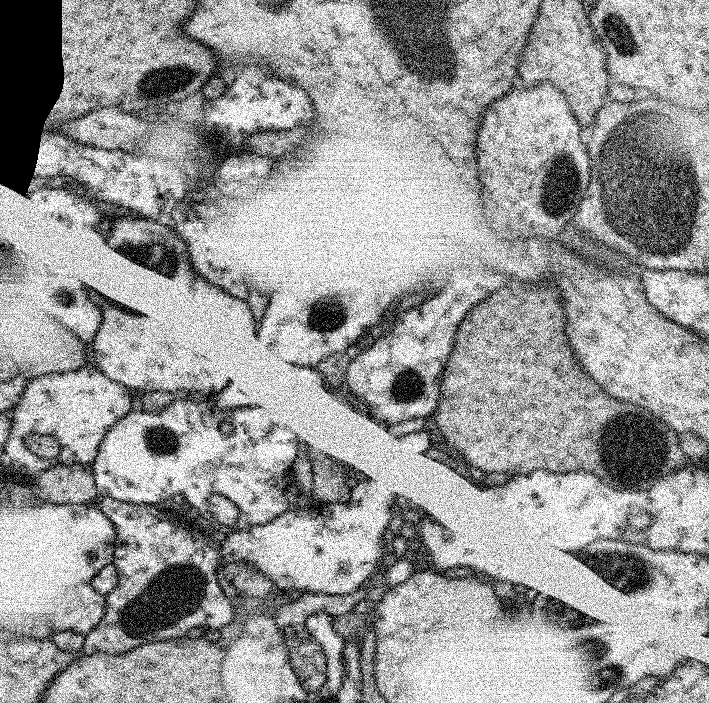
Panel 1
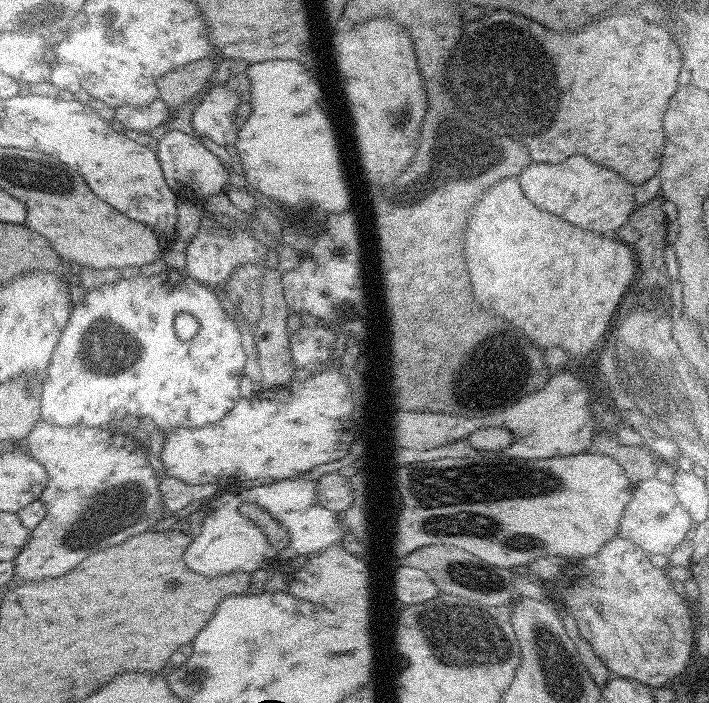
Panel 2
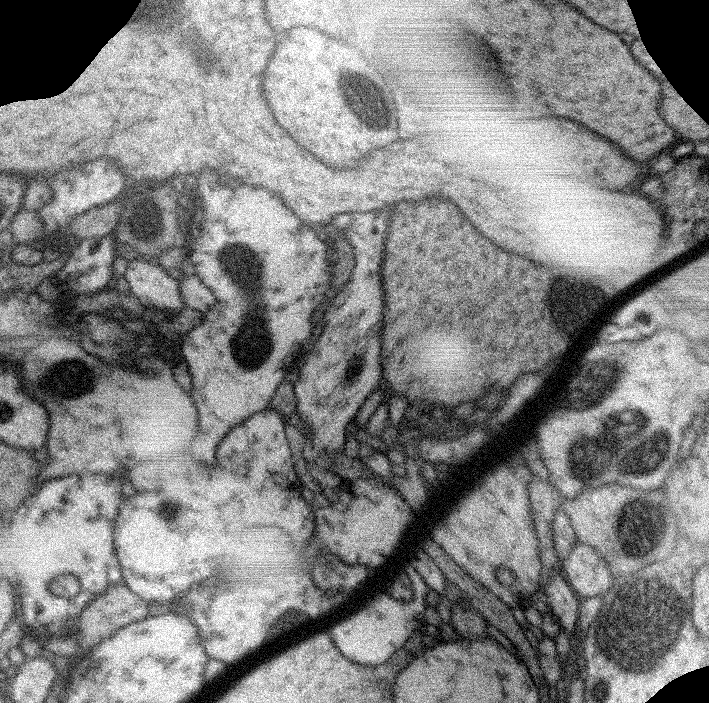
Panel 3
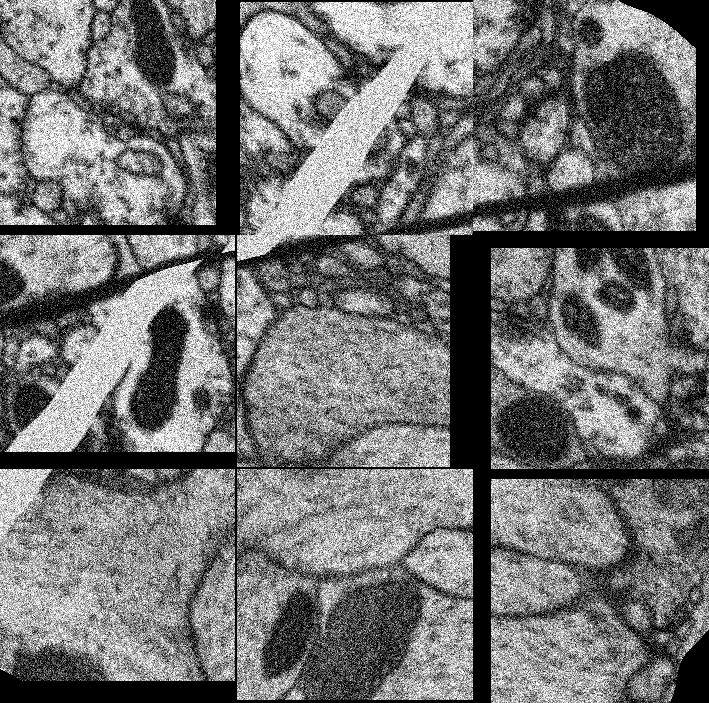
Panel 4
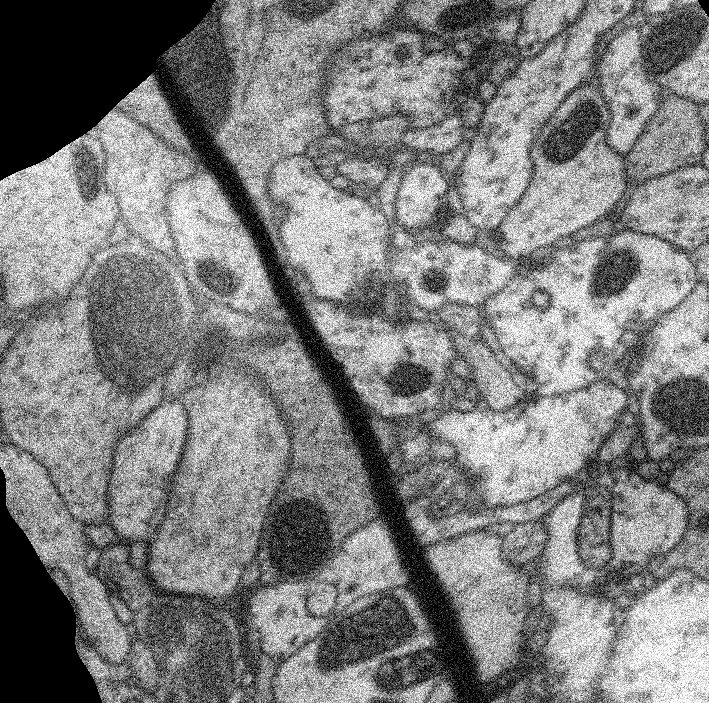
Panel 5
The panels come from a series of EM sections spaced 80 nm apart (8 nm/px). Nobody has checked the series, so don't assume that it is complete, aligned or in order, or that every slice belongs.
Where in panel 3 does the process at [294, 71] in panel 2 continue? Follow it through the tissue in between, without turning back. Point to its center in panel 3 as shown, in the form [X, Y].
[258, 259]

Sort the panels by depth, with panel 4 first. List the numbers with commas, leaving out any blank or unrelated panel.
4, 3, 1, 5, 2

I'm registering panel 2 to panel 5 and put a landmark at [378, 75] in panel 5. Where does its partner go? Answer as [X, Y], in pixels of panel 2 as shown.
[140, 28]

